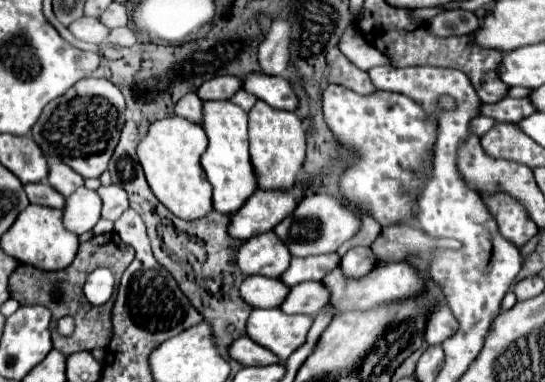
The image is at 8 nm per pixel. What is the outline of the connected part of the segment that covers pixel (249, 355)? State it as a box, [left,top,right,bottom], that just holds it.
[229,338,279,366]

